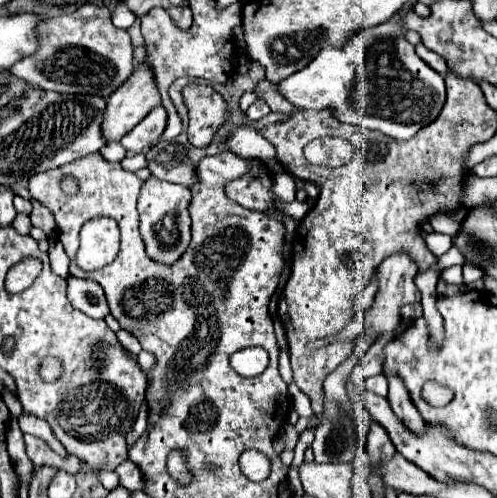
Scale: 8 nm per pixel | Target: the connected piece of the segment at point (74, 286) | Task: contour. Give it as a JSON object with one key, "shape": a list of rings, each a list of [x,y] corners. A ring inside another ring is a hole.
{"shape":[[[68,276],[68,300],[76,310],[92,318],[106,318],[108,314],[104,290],[94,280]]]}

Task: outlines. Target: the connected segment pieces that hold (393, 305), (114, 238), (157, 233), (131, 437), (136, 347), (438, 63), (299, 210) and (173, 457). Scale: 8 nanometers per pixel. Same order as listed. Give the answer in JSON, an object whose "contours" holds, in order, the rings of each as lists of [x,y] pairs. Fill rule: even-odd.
{"contours":[[[[406,254],[390,256],[380,264],[380,268],[378,268],[378,292],[374,296],[372,306],[366,310],[366,334],[368,336],[372,336],[376,340],[382,334],[394,330],[402,318],[400,308],[406,304],[420,302],[420,292],[418,292],[414,280],[410,280],[416,274],[418,274],[418,268],[414,262],[410,262],[410,256],[406,256]]],[[[94,218],[80,232],[80,247],[75,261],[82,268],[98,268],[100,270],[102,266],[110,264],[118,256],[118,246],[120,246],[118,224],[114,220],[110,220],[110,218]]],[[[150,176],[142,184],[142,192],[138,198],[138,212],[140,212],[140,234],[146,244],[146,252],[156,262],[172,264],[180,254],[184,254],[186,244],[190,242],[190,206],[192,192],[188,186],[172,184],[166,180],[158,180]]],[[[144,400],[144,402],[142,402],[142,408],[140,408],[140,414],[138,414],[132,430],[130,430],[130,434],[126,436],[128,446],[132,446],[132,444],[146,432],[146,428],[148,428],[148,416],[150,416],[150,408],[148,408],[148,402]]],[[[118,330],[118,332],[116,332],[116,336],[118,336],[120,344],[122,344],[128,352],[132,352],[132,354],[140,354],[140,352],[142,352],[140,342],[138,342],[134,336],[130,336],[126,330]]],[[[418,44],[416,46],[416,54],[428,64],[428,66],[432,66],[438,74],[446,74],[448,72],[448,66],[446,66],[446,60],[440,56],[440,54],[436,54],[436,52],[432,52],[432,50],[428,50],[424,44]]],[[[294,200],[294,202],[288,202],[288,204],[280,204],[278,208],[282,208],[284,210],[284,214],[288,214],[288,216],[292,216],[292,218],[304,218],[306,214],[308,214],[308,210],[310,210],[310,206],[306,204],[306,202],[298,202],[298,200]]],[[[170,454],[168,470],[170,474],[174,474],[174,478],[178,478],[178,482],[190,482],[190,474],[186,474],[186,464],[182,462],[182,454]]]]}

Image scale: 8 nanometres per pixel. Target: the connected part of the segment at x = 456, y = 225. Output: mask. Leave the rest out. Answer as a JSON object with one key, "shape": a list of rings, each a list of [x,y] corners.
{"shape":[[[437,214],[429,222],[436,232],[450,236],[456,236],[456,232],[460,232],[460,222],[450,219],[446,214]]]}

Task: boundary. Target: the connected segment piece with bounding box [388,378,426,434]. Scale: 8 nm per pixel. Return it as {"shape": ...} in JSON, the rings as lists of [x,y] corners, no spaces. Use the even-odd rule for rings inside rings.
{"shape":[[[388,378],[388,384],[390,384],[388,402],[390,402],[394,414],[402,420],[402,424],[410,432],[418,432],[418,434],[424,432],[426,430],[426,422],[418,414],[416,406],[410,402],[410,396],[406,394],[406,388],[402,386],[402,380],[400,378]]]}

